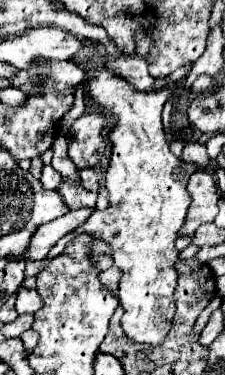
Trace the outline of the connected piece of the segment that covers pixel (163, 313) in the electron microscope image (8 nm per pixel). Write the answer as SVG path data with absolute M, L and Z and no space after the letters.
M98 54L90 58L88 68L94 72L84 80L90 100L104 114L114 118L114 128L108 132L112 154L110 164L104 170L108 200L112 206L104 212L96 210L84 226L62 237L47 258L59 256L66 245L81 233L96 234L98 238L110 242L114 266L122 270L118 296L124 308L124 334L134 342L158 346L164 342L174 318L172 292L176 288L174 264L178 260L174 240L178 238L178 230L182 228L190 206L186 184L190 174L197 170L192 164L186 164L186 170L178 168L182 166L182 160L170 152L168 138L162 130L162 106L182 85L186 76L178 80L174 88L164 88L162 96L150 96L146 92L138 92L130 86L130 82L124 82L124 78L114 74Z

